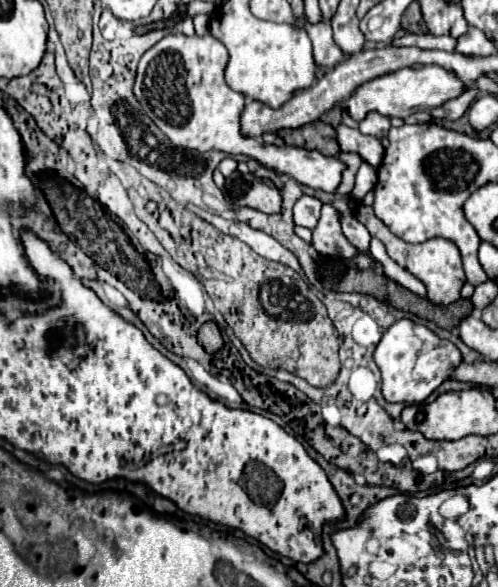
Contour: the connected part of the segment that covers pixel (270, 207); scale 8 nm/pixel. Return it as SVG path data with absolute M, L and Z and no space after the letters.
M254 178L248 192L236 198L236 206L250 206L254 210L260 210L264 214L276 214L282 208L282 198L278 188L272 182L262 182L260 178Z

